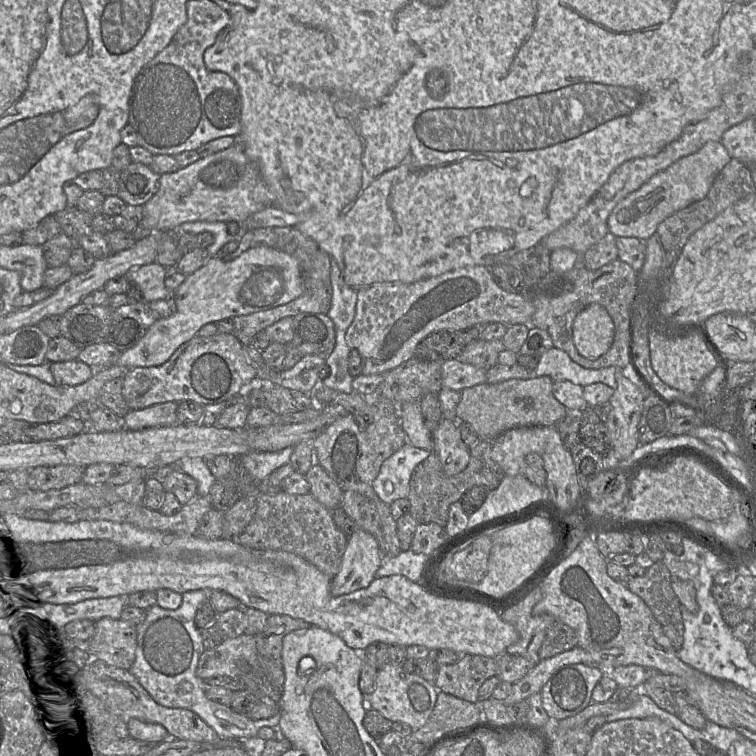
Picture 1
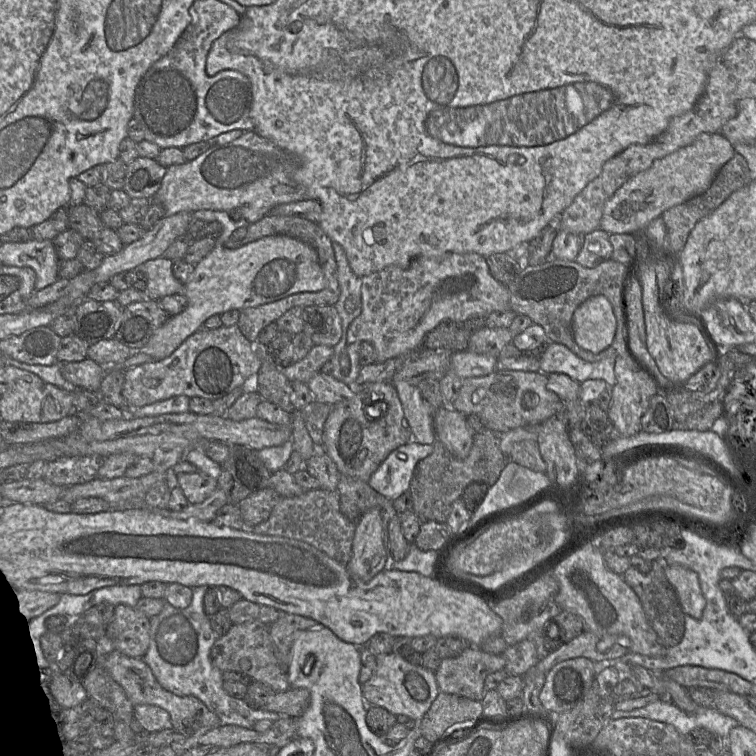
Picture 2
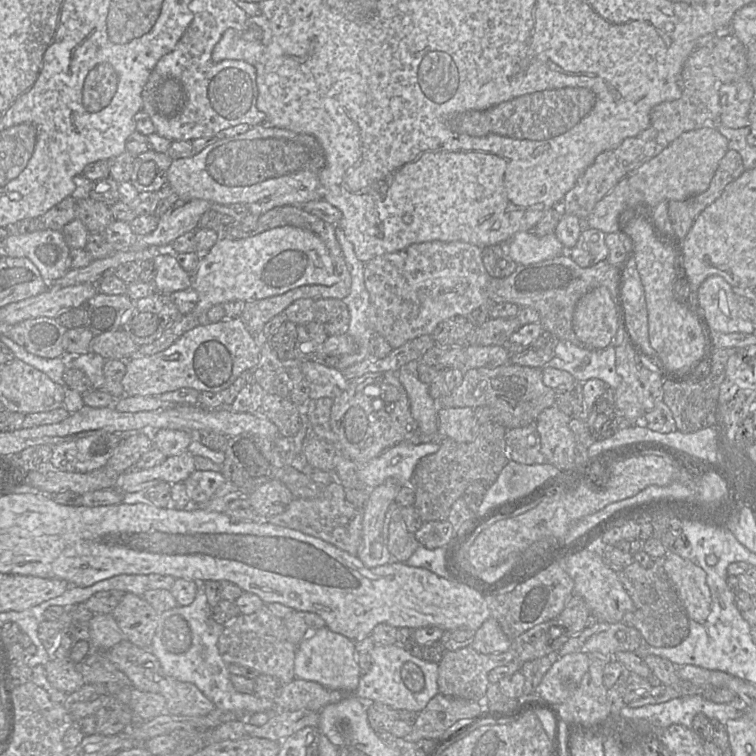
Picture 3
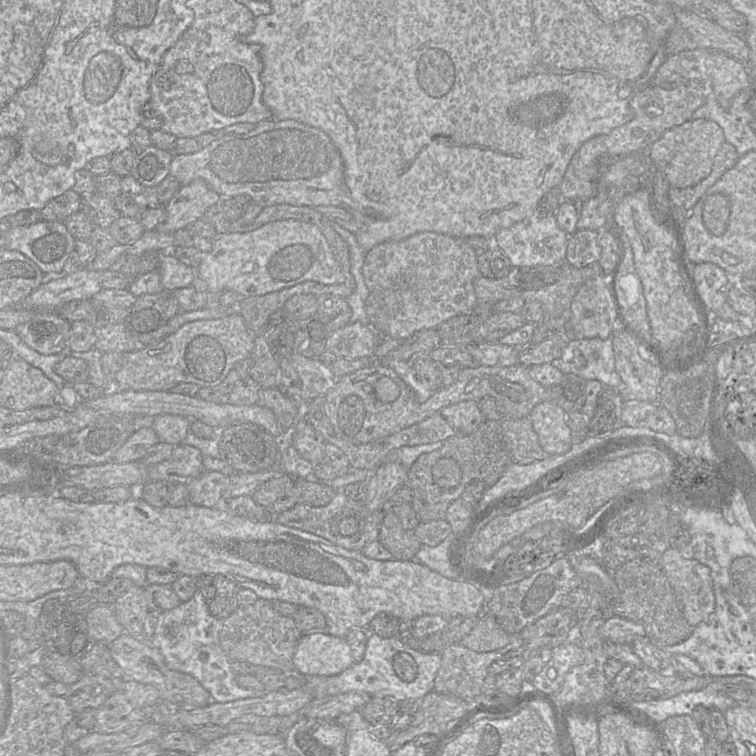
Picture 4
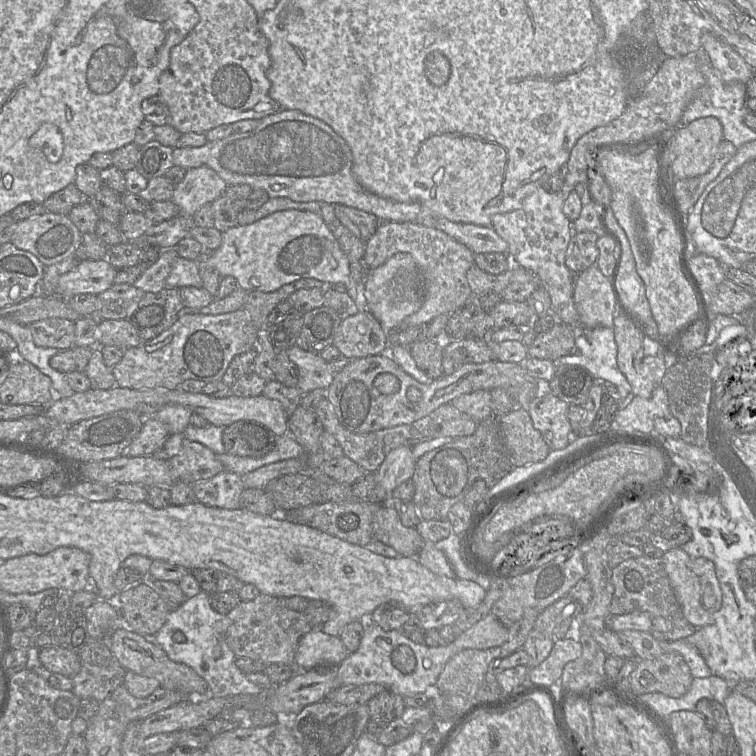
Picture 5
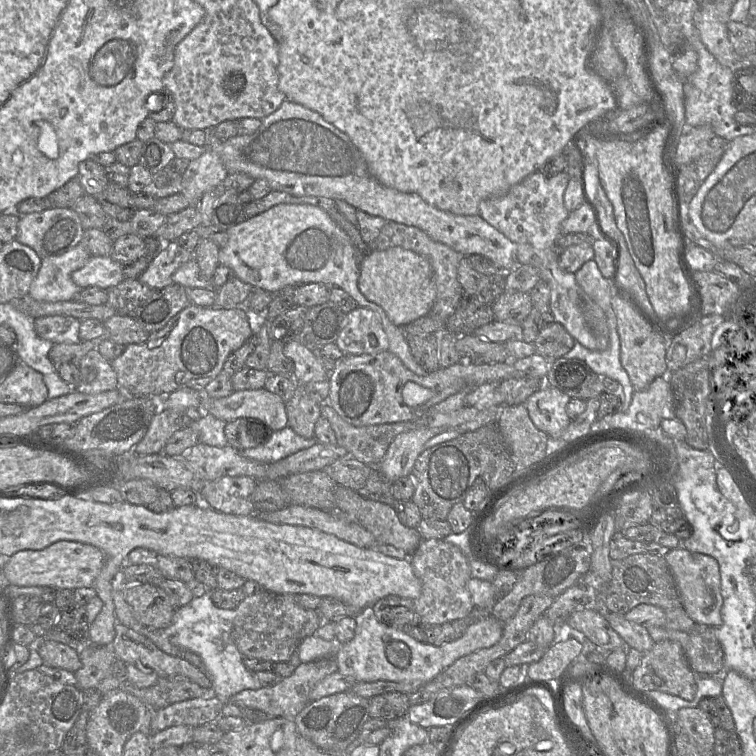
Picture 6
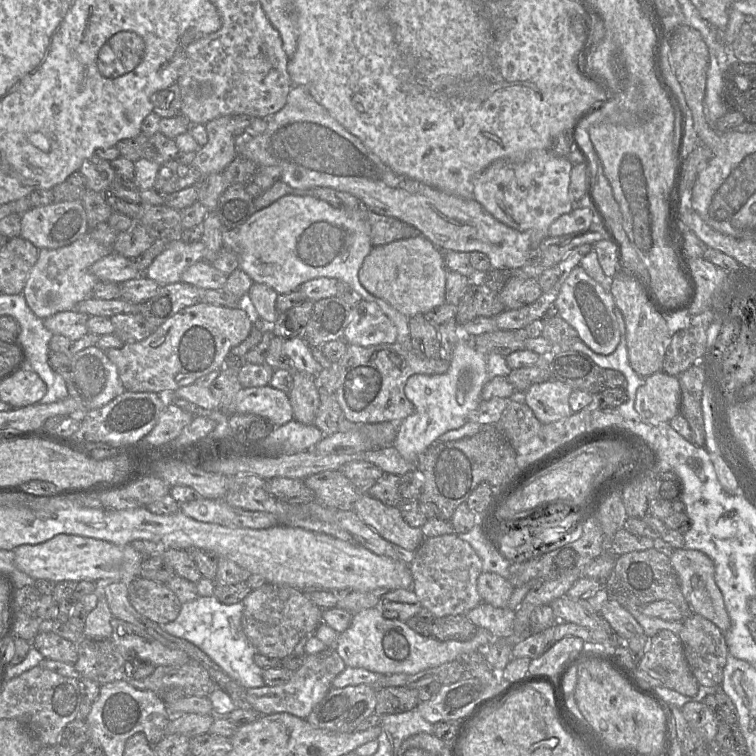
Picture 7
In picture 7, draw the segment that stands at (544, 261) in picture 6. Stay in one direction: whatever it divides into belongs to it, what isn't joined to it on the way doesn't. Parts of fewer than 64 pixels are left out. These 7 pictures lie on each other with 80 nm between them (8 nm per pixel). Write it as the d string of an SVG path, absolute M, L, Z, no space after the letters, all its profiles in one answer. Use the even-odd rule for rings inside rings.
M547 150L534 151L520 161L498 160L478 175L473 199L503 224L532 237L532 249L548 235L551 224L575 207L569 196L573 164ZM580 265L570 272L562 284L554 305L558 315L577 331L579 338L591 350L601 355L609 355L615 351L620 342L620 331L614 313L614 298Z

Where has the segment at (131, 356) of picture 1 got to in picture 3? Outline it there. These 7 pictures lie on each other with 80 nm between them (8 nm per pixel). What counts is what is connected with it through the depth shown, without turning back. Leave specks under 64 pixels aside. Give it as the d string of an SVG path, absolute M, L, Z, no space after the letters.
M294 226L273 228L239 240L220 238L208 252L201 255L199 265L191 277L191 287L198 294L197 305L191 314L199 321L199 325L208 324L207 313L216 305L262 300L306 285L330 287L338 283L332 258L324 242L311 231Z

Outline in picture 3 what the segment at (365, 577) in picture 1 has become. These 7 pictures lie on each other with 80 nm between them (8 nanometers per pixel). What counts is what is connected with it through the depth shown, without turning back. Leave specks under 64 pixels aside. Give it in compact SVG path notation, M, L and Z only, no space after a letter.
M387 480L369 490L363 508L362 542L356 555L367 568L388 564L390 558L395 558L383 544L382 528L387 509L399 487L397 482Z

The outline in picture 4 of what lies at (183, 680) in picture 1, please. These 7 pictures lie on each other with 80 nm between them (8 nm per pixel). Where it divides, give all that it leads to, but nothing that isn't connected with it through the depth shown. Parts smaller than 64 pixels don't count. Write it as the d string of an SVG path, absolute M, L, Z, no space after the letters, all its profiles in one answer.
M197 587L190 600L161 613L150 643L160 650L171 670L193 676L214 702L226 703L264 695L267 693L265 690L246 689L237 684L237 674L232 670L231 660L220 646L222 622L209 612L208 602Z

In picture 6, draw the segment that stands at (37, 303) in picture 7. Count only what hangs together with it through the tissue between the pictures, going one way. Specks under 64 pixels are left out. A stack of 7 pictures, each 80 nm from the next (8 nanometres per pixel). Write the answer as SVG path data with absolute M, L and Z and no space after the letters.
M80 243L59 256L41 259L41 266L32 282L28 297L40 302L77 299L81 290L72 280L72 273L82 268L91 255Z

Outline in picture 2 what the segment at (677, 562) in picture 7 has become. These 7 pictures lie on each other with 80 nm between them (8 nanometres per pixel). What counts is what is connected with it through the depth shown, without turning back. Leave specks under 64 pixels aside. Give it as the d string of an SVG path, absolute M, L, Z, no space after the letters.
M668 565L666 577L673 587L685 614L699 619L706 606L698 574L680 565Z

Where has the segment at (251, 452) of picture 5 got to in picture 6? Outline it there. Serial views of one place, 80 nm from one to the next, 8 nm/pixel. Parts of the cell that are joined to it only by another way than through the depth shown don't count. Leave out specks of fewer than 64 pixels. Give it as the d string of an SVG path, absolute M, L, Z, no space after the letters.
M254 418L227 422L224 432L228 445L239 451L263 445L273 433L268 425Z

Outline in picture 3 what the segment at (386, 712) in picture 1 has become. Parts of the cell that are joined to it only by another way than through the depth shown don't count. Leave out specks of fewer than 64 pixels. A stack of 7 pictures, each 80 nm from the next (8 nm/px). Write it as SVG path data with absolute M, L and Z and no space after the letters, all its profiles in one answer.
M397 644L375 645L372 651L372 664L367 673L362 674L355 695L364 702L381 702L395 710L422 711L427 703L439 692L437 677L438 664L416 658Z

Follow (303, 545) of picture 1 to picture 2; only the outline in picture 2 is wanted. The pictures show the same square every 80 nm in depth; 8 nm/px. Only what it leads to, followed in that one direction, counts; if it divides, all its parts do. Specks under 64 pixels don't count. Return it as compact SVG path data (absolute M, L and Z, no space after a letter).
M319 487L305 491L299 496L281 497L269 517L255 525L252 532L305 542L332 559L347 564L352 555L355 528L356 522L346 518L340 510L340 497L337 490L328 491Z

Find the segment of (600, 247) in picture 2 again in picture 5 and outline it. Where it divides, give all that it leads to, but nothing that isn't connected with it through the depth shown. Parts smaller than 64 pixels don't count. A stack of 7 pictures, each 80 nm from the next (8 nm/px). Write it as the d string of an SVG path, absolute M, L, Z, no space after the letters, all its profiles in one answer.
M599 231L574 232L567 246L565 264L574 274L579 274L597 262Z

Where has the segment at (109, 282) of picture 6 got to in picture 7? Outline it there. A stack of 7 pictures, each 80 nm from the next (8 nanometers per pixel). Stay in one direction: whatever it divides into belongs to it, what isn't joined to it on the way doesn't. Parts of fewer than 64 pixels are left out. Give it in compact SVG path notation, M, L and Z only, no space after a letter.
M110 253L96 261L90 272L99 280L121 284L127 280L144 276L132 267L130 259L117 253Z

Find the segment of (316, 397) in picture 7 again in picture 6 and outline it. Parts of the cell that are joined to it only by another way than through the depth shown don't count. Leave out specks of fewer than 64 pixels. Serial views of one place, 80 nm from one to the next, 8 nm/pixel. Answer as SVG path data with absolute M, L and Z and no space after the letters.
M297 384L294 396L286 403L288 426L304 438L314 438L315 424L321 417L321 405L313 401L305 387Z

